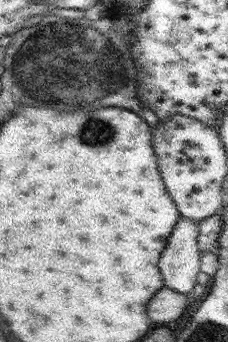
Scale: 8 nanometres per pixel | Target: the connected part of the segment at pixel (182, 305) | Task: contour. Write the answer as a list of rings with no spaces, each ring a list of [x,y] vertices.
[[[166,285],[156,295],[156,301],[152,301],[152,319],[158,323],[178,321],[180,317],[184,317],[188,303],[188,295]]]

